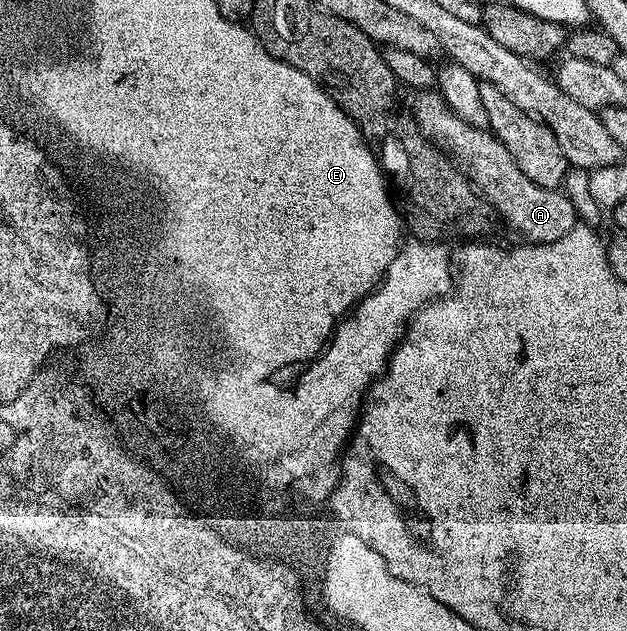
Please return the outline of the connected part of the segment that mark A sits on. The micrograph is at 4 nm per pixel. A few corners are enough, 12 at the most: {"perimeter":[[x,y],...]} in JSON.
{"perimeter":[[435,89],[410,109],[524,244],[562,240],[576,206],[518,168]]}

